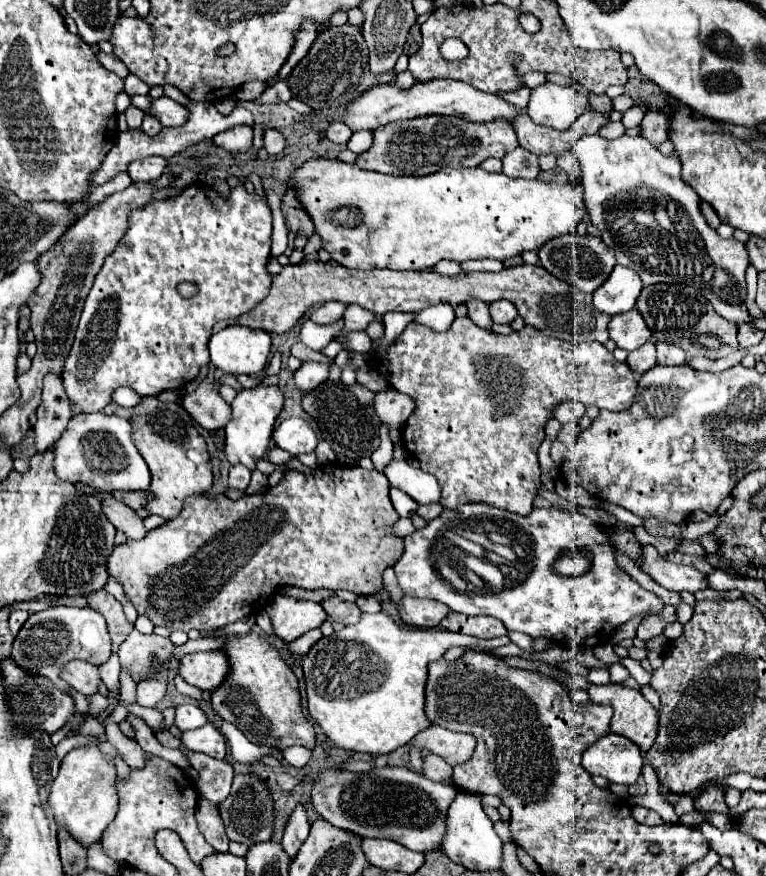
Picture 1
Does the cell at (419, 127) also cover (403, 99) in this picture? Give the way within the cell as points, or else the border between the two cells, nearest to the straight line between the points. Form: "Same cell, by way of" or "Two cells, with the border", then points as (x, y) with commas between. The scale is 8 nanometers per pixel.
Two cells, with the border (373, 131), (391, 122), (430, 115), (454, 116), (477, 124), (492, 123), (492, 121), (499, 120)

